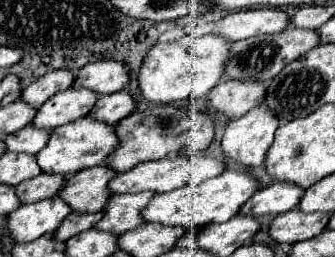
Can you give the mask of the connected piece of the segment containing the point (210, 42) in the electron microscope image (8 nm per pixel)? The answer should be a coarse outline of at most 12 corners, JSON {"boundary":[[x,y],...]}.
{"boundary":[[185,34],[139,68],[147,102],[201,98],[219,82],[229,40]]}

